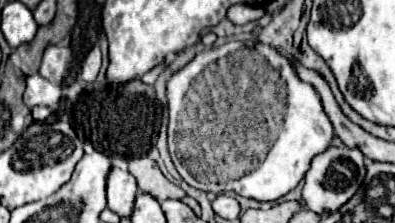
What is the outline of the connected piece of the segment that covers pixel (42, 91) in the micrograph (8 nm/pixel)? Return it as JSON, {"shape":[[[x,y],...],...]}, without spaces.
{"shape":[[[32,74],[26,80],[26,92],[24,92],[24,104],[28,108],[34,106],[50,106],[56,108],[60,102],[60,86],[52,84],[50,80],[44,80],[40,74]]]}

